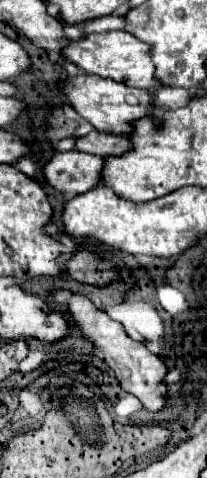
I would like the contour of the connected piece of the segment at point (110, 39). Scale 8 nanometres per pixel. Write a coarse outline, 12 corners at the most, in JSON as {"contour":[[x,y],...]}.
{"contour":[[128,31],[90,33],[64,57],[90,75],[162,87],[150,45]]}

